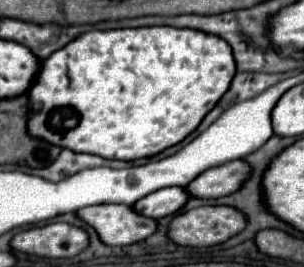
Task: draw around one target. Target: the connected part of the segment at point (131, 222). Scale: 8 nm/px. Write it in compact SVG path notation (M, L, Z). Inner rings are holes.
M97 204L77 212L89 226L93 226L99 238L109 246L127 246L145 240L157 230L157 220L137 214L125 204Z

